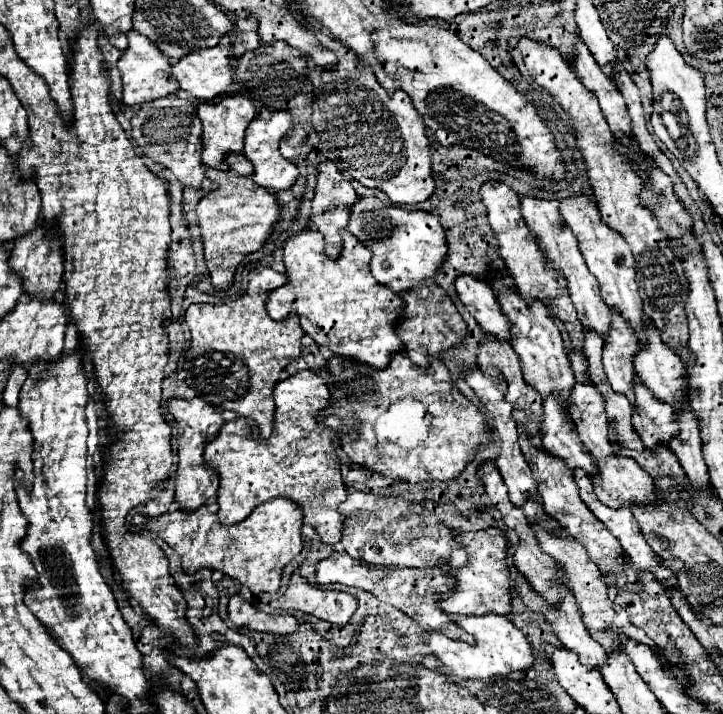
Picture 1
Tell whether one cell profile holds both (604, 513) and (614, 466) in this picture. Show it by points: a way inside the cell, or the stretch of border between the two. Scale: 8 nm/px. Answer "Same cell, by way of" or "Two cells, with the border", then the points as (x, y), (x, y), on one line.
Two cells, with the border (590, 477), (592, 484), (596, 487), (598, 498), (604, 504), (615, 507), (615, 509), (625, 505), (630, 507)

